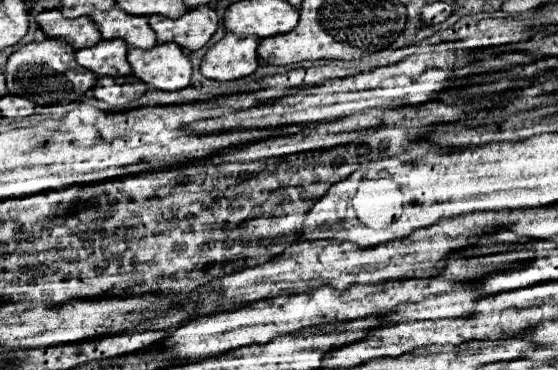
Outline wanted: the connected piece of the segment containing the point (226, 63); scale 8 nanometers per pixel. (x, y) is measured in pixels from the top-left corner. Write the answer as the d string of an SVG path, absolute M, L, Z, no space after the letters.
M225 35L205 53L201 61L203 77L211 81L233 81L251 75L259 67L257 59L259 39Z

